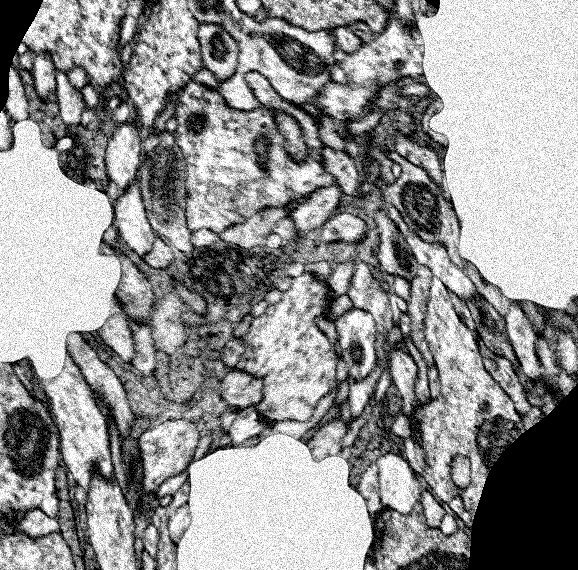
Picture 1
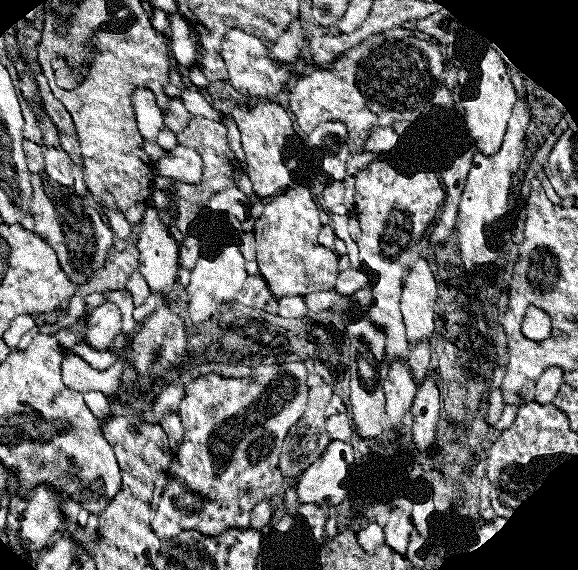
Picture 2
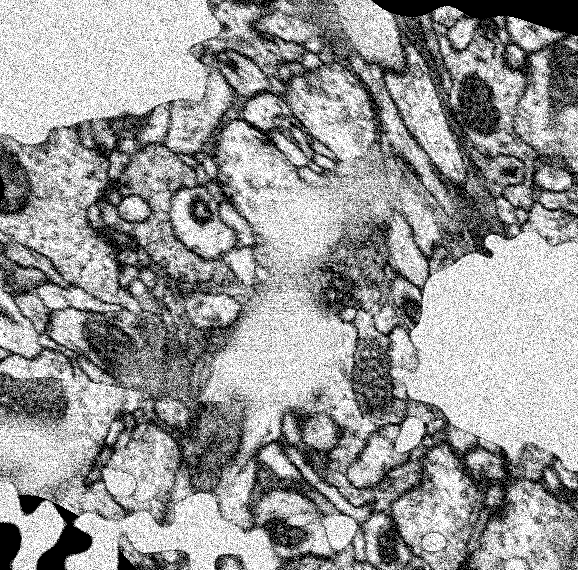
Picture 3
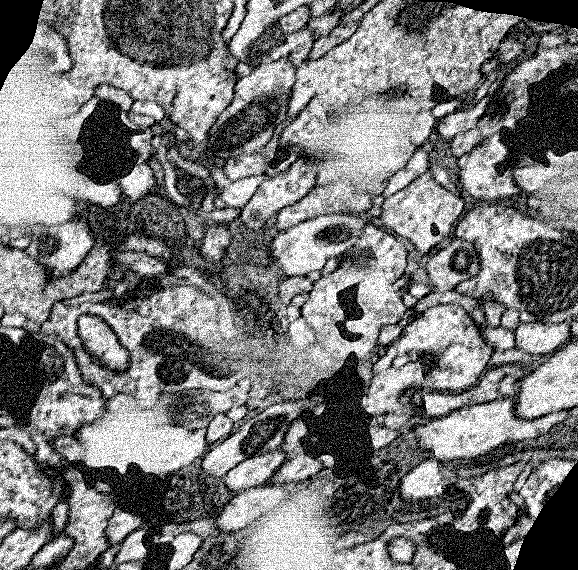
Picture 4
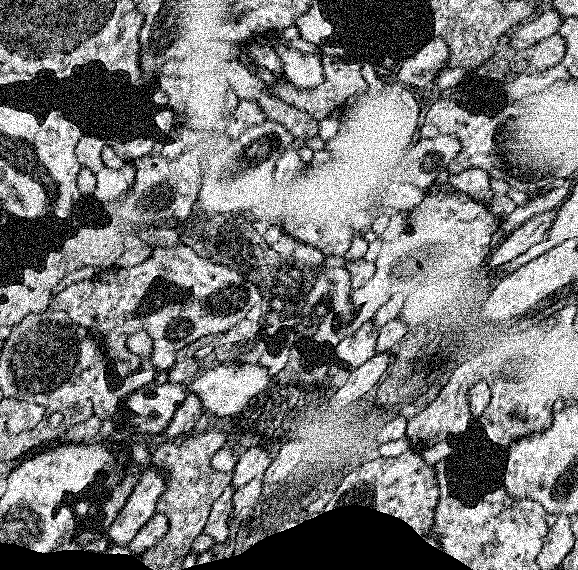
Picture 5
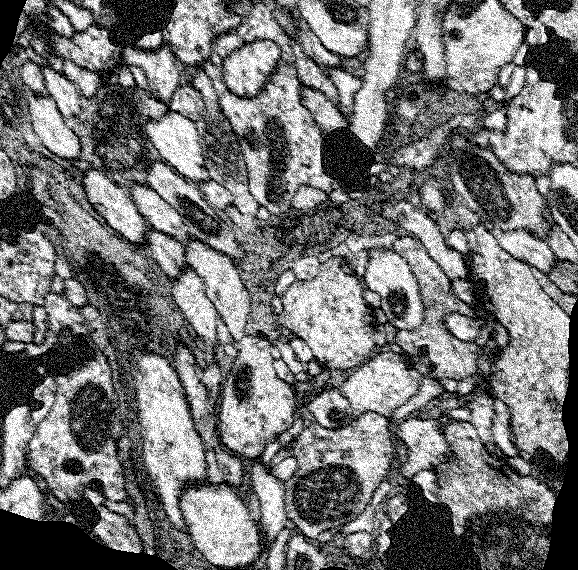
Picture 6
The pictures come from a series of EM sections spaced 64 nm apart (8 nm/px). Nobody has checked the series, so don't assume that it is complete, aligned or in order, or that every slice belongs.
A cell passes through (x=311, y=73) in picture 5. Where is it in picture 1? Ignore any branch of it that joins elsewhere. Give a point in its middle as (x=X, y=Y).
(x=402, y=370)

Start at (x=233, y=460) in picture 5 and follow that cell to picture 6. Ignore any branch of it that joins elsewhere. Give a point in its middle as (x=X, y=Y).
(x=86, y=83)

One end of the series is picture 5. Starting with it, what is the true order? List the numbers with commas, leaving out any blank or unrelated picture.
5, 2, 4, 6, 3, 1

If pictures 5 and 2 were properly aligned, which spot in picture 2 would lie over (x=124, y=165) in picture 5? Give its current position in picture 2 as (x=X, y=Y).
(x=112, y=358)

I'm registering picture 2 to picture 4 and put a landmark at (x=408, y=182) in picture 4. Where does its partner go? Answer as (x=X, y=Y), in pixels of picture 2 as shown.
(x=242, y=143)

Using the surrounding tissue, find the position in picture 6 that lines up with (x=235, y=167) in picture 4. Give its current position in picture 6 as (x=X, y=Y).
(x=453, y=190)

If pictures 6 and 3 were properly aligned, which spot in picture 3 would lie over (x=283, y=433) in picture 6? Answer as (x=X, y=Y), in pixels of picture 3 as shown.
(x=300, y=72)

